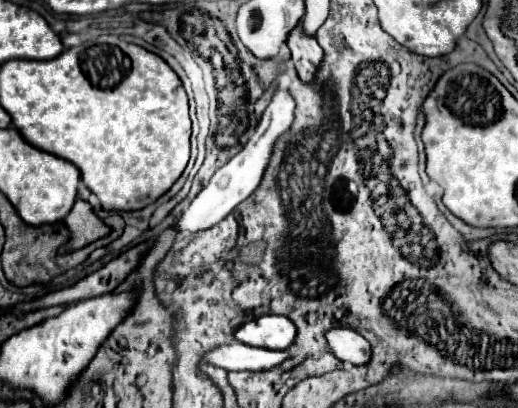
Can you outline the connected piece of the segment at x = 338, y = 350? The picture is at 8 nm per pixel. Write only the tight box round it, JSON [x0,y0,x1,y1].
[326,328,370,364]

